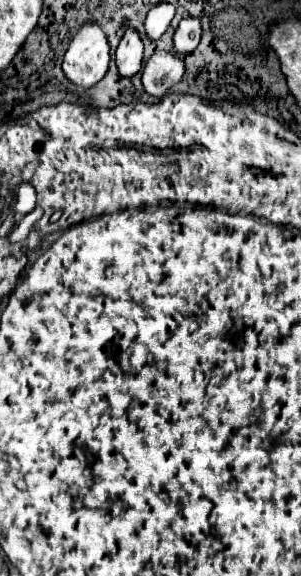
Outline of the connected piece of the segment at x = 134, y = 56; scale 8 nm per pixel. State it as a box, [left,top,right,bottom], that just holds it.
[115,28,143,78]

